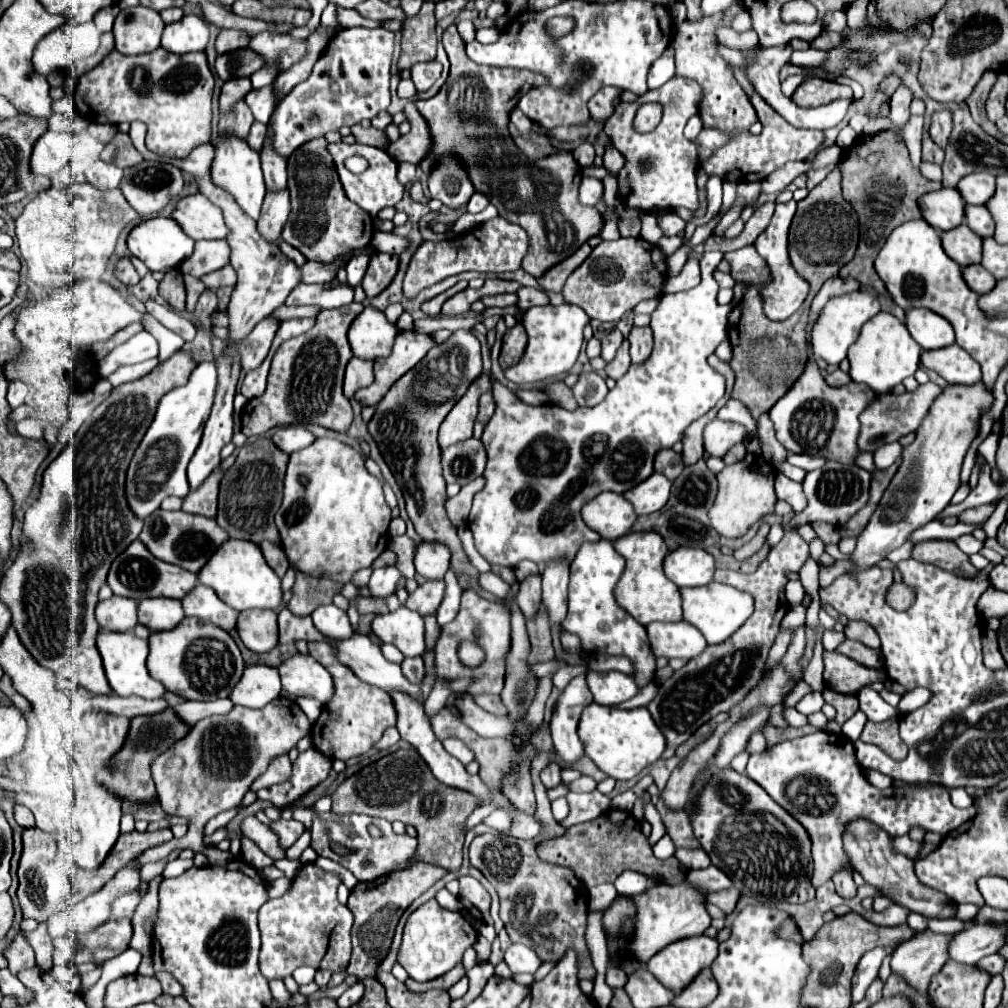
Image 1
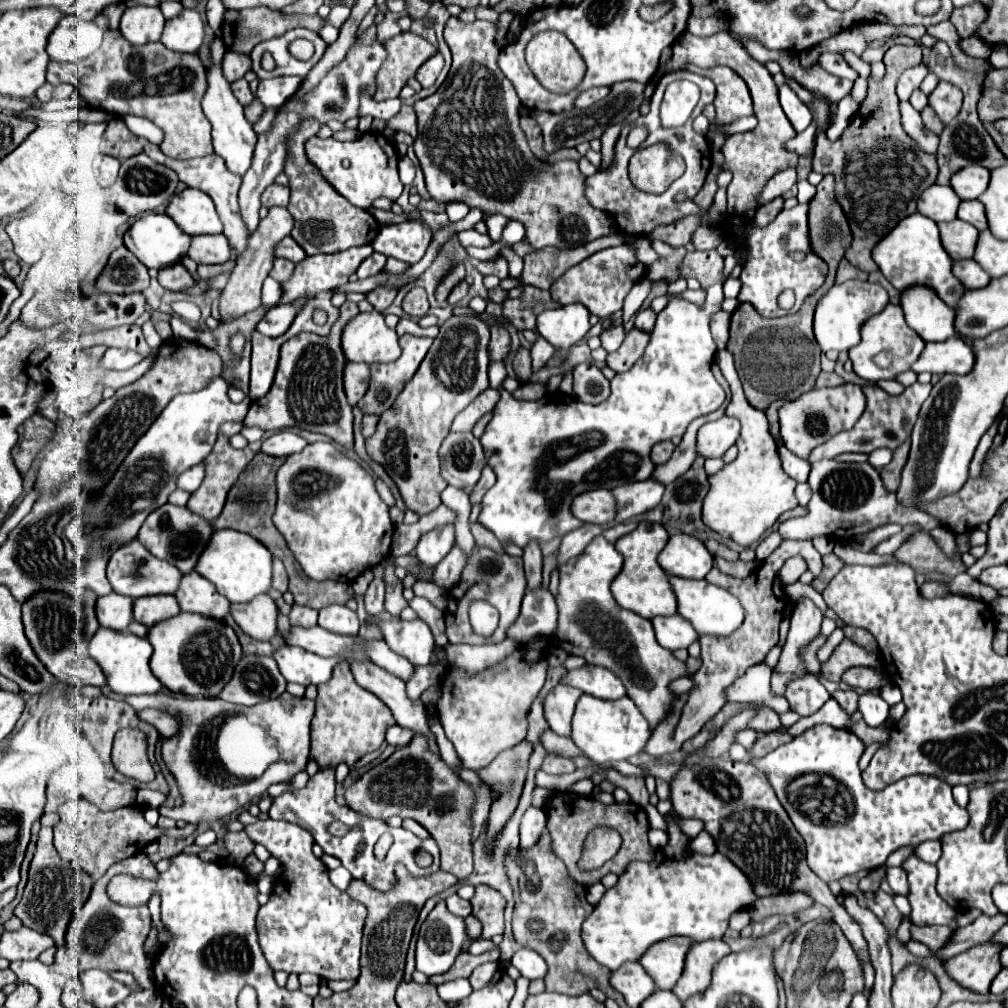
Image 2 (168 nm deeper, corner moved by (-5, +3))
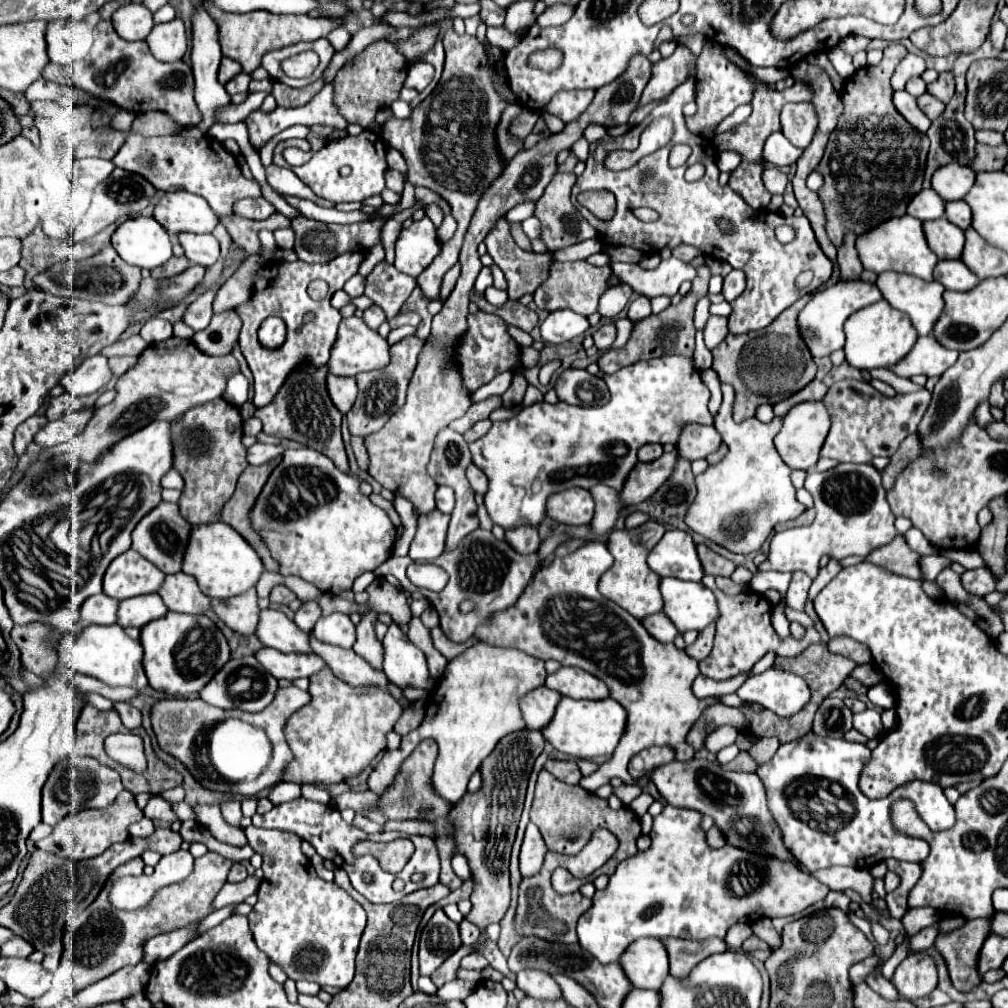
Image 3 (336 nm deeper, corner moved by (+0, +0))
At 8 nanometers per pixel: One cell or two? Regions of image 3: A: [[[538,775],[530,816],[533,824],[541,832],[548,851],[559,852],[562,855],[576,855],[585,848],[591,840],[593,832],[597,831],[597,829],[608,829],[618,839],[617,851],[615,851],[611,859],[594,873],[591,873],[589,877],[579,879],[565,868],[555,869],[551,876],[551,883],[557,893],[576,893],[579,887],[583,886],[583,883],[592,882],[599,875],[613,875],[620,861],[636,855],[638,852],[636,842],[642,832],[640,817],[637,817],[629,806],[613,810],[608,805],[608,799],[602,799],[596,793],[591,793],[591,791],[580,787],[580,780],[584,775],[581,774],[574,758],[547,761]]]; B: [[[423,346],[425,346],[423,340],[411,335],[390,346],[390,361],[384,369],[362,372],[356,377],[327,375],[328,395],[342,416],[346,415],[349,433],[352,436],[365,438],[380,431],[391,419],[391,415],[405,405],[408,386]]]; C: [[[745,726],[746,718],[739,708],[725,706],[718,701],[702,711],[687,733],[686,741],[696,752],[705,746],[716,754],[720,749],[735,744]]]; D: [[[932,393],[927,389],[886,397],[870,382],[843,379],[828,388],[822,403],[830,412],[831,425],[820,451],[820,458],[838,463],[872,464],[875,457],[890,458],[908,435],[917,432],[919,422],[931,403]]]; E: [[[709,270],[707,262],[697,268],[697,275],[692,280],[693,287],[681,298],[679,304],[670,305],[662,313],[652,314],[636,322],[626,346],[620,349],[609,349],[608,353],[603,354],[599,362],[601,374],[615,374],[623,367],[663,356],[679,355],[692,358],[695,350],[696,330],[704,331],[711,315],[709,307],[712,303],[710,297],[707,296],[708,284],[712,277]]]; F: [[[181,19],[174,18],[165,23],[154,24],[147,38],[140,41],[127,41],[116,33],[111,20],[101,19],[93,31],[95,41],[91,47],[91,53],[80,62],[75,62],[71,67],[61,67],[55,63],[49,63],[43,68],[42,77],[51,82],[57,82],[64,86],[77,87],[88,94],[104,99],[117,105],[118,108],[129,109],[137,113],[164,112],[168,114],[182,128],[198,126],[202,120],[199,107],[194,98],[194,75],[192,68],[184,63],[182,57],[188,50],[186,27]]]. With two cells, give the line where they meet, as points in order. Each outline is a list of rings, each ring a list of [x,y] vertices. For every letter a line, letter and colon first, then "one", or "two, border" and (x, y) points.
A: two, border (543, 768), (564, 782), (579, 784)
B: two, border (354, 377), (357, 394), (346, 414)
C: two, border (740, 731), (727, 724), (719, 725), (706, 736), (704, 745)
D: one
E: two, border (706, 294), (696, 302), (693, 309), (693, 325), (696, 329)
F: two, border (144, 39), (150, 52), (157, 59), (163, 62), (181, 60)

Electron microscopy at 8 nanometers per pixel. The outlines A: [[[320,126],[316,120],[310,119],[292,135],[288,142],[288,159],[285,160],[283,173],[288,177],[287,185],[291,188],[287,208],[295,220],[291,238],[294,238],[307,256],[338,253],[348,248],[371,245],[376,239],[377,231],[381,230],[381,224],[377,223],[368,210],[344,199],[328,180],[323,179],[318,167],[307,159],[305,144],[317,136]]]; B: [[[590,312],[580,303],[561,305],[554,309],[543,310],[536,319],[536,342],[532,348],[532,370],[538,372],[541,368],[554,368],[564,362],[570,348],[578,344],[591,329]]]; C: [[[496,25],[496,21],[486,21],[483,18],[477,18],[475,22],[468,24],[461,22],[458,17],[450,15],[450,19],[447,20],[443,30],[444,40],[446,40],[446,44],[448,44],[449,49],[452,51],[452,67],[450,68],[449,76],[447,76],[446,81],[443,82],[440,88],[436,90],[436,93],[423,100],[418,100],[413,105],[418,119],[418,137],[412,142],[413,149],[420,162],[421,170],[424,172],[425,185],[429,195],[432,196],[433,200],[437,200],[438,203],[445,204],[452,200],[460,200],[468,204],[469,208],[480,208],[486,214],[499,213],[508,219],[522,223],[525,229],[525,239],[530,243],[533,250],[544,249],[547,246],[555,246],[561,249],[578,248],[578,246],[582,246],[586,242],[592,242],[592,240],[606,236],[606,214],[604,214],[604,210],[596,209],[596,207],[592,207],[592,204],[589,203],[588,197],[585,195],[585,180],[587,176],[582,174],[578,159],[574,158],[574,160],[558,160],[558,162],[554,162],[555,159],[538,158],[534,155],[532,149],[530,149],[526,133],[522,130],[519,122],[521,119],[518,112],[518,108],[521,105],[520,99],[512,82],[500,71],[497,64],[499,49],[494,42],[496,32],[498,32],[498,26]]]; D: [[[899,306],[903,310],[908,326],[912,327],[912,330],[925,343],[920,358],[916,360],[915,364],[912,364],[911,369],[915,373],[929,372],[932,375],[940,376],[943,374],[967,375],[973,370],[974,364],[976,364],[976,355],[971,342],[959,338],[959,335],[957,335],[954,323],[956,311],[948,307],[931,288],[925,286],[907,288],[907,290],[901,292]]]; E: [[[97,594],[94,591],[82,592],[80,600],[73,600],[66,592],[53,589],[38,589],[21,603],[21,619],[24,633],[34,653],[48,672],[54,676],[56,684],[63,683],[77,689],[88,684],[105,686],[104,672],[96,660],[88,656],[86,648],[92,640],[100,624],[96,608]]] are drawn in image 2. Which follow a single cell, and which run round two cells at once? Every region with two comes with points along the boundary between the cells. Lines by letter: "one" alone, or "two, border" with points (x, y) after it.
A: one
B: two, border (536, 331), (553, 348), (553, 354), (544, 363), (544, 366)
C: one
D: two, border (956, 335), (941, 341), (928, 341), (925, 343)
E: one

